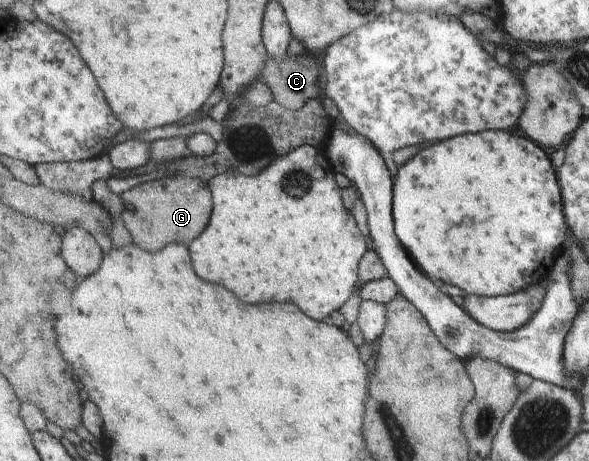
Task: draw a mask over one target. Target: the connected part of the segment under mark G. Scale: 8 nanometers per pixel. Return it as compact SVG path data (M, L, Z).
M159 175L121 194L124 201L122 221L132 236L133 243L151 253L160 252L169 244L189 246L210 224L214 211L214 198L210 185L191 176Z

